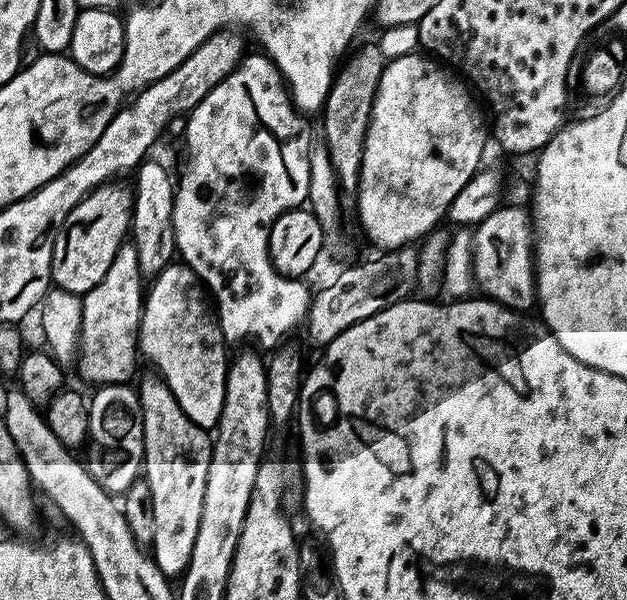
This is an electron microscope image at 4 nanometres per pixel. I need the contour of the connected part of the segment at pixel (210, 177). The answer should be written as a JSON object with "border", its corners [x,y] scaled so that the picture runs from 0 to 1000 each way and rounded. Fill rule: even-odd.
{"border":[[[408,90],[410,93],[392,92],[384,107],[346,140],[340,152],[317,173],[314,173],[305,188],[297,195],[298,210],[292,228],[293,240],[298,240],[298,272],[292,277],[292,292],[284,292],[279,313],[279,345],[276,347],[276,380],[279,382],[279,413],[284,428],[293,443],[316,460],[319,470],[333,485],[340,498],[341,515],[346,518],[349,545],[356,555],[356,568],[364,573],[373,570],[388,570],[392,563],[402,563],[408,570],[408,578],[421,585],[432,587],[453,575],[458,563],[470,548],[482,545],[490,533],[490,523],[496,518],[496,498],[499,483],[488,477],[488,468],[475,463],[456,463],[453,457],[443,457],[439,442],[432,437],[429,427],[429,387],[435,373],[458,350],[469,350],[482,345],[491,335],[490,322],[494,307],[494,250],[499,235],[499,223],[490,212],[491,198],[478,185],[470,182],[469,170],[464,168],[464,158],[458,148],[458,138],[440,113],[439,105],[426,97],[424,92]]]}

